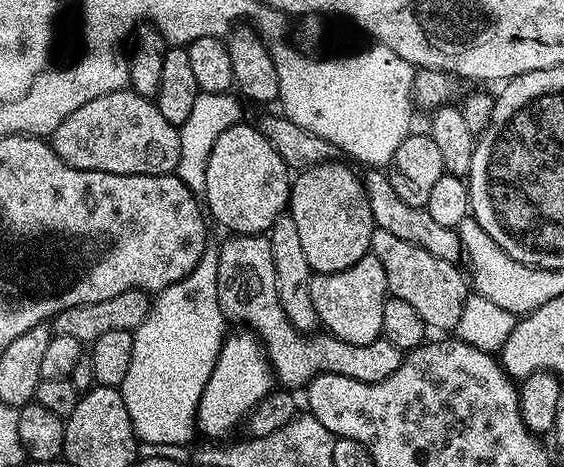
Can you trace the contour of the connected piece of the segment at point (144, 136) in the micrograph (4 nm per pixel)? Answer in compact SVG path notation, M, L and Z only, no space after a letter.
M132 90L108 92L79 106L75 114L67 114L67 118L59 122L59 126L53 131L51 143L55 154L59 154L59 158L63 158L67 166L79 170L95 170L128 176L168 176L176 173L179 162L178 125L167 122L167 118L159 114L156 103L150 97L140 96Z

